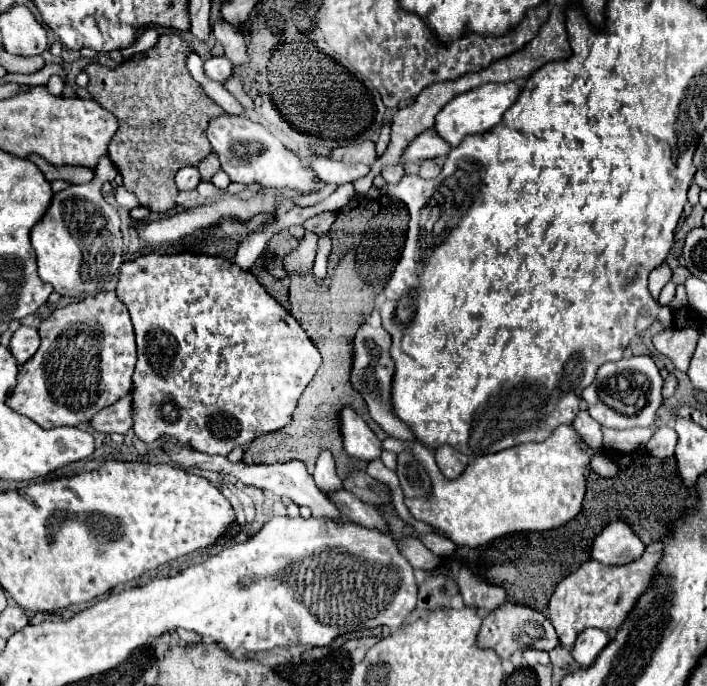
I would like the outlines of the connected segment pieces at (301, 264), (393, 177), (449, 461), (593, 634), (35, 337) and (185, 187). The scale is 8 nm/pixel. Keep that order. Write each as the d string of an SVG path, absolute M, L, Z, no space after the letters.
M305 233L305 239L299 243L299 247L287 257L283 257L283 269L287 271L287 275L291 275L293 271L305 275L313 271L315 255L317 255L317 237L313 233Z
M387 165L383 167L381 175L387 183L395 184L401 180L405 172L401 165Z
M449 445L435 449L435 461L447 479L459 477L463 473L463 469L467 467L467 455L455 451Z
M585 629L585 633L579 633L571 655L581 667L589 667L607 643L609 643L609 635L605 631Z
M19 327L13 333L9 349L19 365L23 365L39 349L39 331L33 327Z
M183 167L183 169L177 173L175 183L177 183L179 191L193 191L193 189L197 189L197 185L201 183L199 169L197 169L197 167Z

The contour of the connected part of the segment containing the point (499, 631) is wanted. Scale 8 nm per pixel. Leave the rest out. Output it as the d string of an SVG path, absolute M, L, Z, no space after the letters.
M505 601L501 607L497 607L493 613L489 613L483 619L481 631L477 635L479 647L489 647L499 653L501 659L509 659L513 651L525 651L525 649L539 649L539 651L551 651L559 645L557 633L549 621L549 617L541 611L535 611L527 605L515 605Z

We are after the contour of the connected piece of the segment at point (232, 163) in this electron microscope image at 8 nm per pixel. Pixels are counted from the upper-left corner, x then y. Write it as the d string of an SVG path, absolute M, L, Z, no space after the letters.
M225 115L225 117L211 119L207 137L213 145L213 151L221 159L221 169L231 177L231 181L243 185L257 183L261 187L273 187L273 189L295 189L301 195L315 195L321 191L323 183L315 175L315 171L305 167L293 151L289 151L267 129L249 121L247 117Z

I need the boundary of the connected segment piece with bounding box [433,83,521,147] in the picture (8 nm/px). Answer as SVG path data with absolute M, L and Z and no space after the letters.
M487 83L487 85L481 85L467 93L461 93L455 99L451 99L437 113L437 121L435 121L433 129L437 131L437 135L441 135L441 139L445 139L445 143L449 143L451 147L457 147L467 135L477 135L477 133L483 133L483 131L499 125L503 113L515 103L519 89L521 87L517 83L505 83L505 85Z

